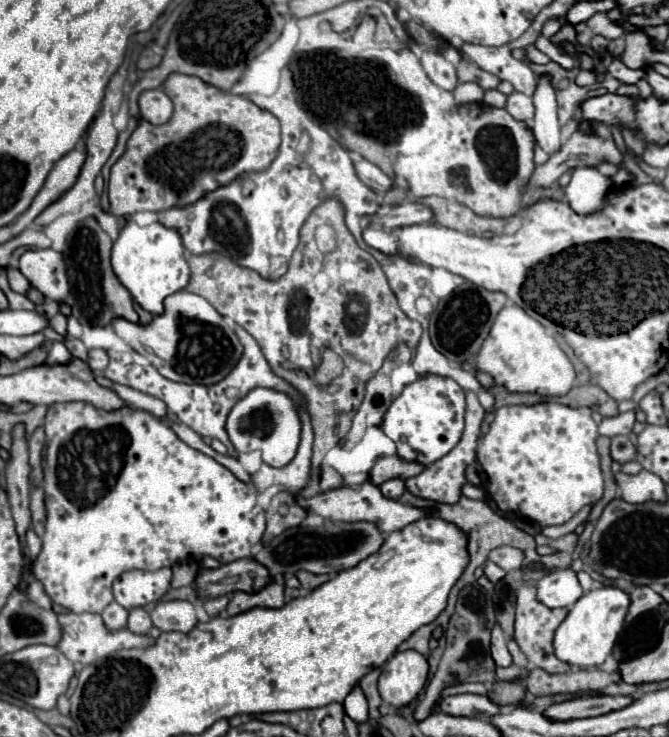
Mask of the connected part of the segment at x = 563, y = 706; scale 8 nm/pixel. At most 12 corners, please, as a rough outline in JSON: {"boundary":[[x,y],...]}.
{"boundary":[[586,694],[552,704],[548,720],[602,716],[630,704],[630,696]]}

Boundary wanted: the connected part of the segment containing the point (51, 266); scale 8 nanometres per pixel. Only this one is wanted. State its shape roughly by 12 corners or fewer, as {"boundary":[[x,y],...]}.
{"boundary":[[28,250],[20,272],[50,300],[70,292],[64,256]]}

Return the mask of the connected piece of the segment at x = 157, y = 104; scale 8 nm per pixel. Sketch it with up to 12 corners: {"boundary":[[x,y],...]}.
{"boundary":[[164,90],[140,94],[140,116],[150,124],[172,118],[172,100]]}

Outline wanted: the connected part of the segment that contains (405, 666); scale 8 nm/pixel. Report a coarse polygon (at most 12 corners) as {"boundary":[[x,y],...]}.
{"boundary":[[414,650],[394,654],[378,678],[388,706],[410,704],[428,678]]}

